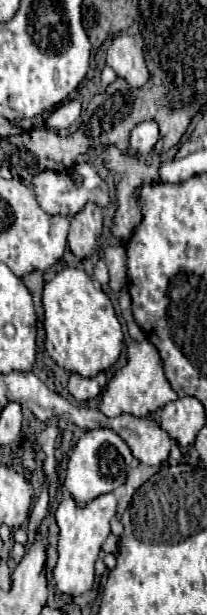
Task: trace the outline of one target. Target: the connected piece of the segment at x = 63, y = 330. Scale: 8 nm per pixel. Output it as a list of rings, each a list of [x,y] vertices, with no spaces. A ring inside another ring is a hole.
[[[65,268],[43,290],[45,306],[45,348],[49,356],[67,372],[93,378],[115,366],[123,352],[123,328],[115,316],[109,296],[83,270]]]

